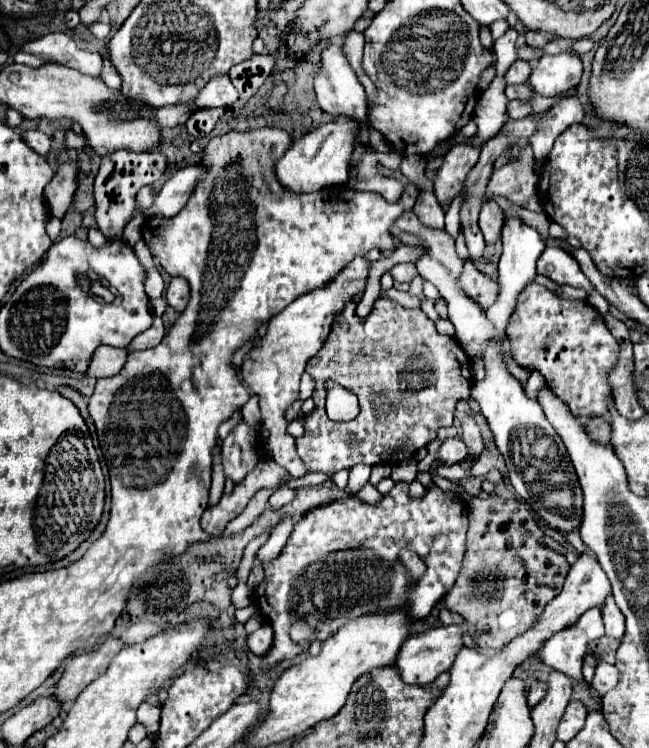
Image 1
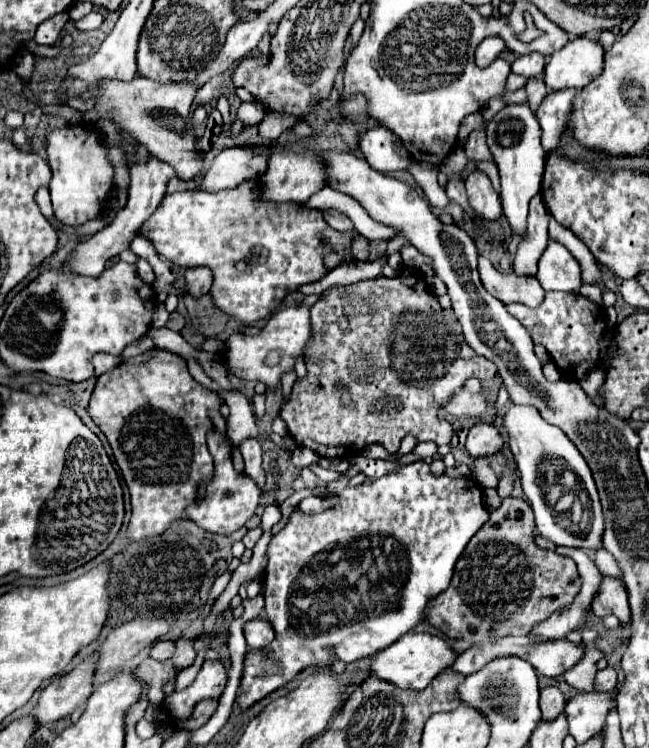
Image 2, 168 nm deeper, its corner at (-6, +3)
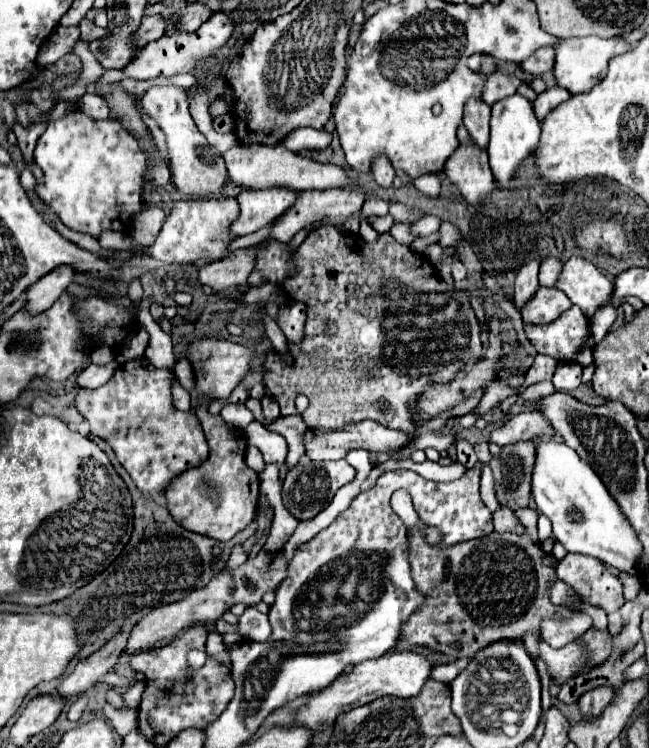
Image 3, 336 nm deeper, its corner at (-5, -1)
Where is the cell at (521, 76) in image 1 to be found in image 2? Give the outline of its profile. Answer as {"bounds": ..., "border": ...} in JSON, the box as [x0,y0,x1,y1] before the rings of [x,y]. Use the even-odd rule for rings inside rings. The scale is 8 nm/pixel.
{"bounds":[512,52,546,78],"border":[[[532,52],[532,54],[526,54],[526,56],[518,56],[512,62],[512,72],[522,74],[526,78],[538,78],[538,76],[542,76],[544,66],[546,66],[546,56]]]}

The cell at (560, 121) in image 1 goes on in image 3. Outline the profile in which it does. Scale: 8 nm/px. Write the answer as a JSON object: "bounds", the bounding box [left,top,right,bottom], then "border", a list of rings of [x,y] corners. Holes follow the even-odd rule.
{"bounds":[533,86,571,120],"border":[[[559,86],[547,88],[547,90],[541,92],[541,94],[535,98],[535,102],[533,102],[535,116],[537,116],[539,120],[545,120],[545,116],[547,116],[551,110],[555,110],[561,102],[567,102],[569,98],[571,98],[571,94],[569,94],[567,90],[563,90],[563,88],[559,88]]]}

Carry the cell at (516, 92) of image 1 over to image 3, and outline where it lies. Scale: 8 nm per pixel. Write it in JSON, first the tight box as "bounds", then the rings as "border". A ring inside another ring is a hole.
{"bounds":[483,72,523,106],"border":[[[493,72],[487,76],[487,82],[485,82],[485,90],[483,90],[483,102],[493,106],[495,102],[507,98],[507,96],[513,96],[519,88],[519,84],[523,84],[521,78],[517,76],[507,76],[503,72]]]}

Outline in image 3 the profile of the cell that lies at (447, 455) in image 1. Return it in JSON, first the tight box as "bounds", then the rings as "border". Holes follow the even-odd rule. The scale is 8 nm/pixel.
{"bounds":[487,410,553,446],"border":[[[535,410],[522,412],[507,420],[503,426],[489,432],[487,442],[493,442],[497,446],[509,446],[523,440],[537,436],[553,436],[553,428],[549,426],[549,420]]]}

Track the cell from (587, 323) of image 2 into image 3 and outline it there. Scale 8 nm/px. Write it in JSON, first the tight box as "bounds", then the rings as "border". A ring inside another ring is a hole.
{"bounds":[523,306,591,362],"border":[[[571,306],[557,320],[549,322],[549,324],[523,324],[523,328],[525,328],[525,334],[531,340],[531,344],[537,348],[537,352],[555,358],[557,362],[575,360],[575,354],[579,354],[583,350],[583,346],[587,344],[587,340],[591,338],[591,334],[589,334],[591,322],[579,306]]]}

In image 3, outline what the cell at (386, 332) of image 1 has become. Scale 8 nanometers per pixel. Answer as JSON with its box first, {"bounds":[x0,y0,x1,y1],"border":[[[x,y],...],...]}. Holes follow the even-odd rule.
{"bounds":[265,226,483,434],"border":[[[321,226],[321,228],[313,230],[305,238],[305,242],[299,246],[299,250],[297,250],[297,268],[299,268],[297,270],[299,276],[293,274],[293,278],[287,278],[285,284],[283,284],[283,290],[287,290],[289,298],[301,300],[301,302],[307,304],[307,324],[305,324],[303,344],[301,346],[289,346],[291,354],[293,354],[293,366],[287,366],[279,358],[279,354],[269,354],[267,362],[265,362],[265,368],[267,368],[267,372],[265,372],[265,386],[267,386],[269,394],[277,400],[277,404],[281,408],[281,416],[297,414],[295,396],[297,394],[305,394],[309,398],[309,408],[301,414],[301,418],[307,424],[307,428],[311,428],[311,430],[325,430],[325,432],[329,432],[329,430],[343,430],[347,424],[357,424],[361,420],[373,418],[379,424],[391,428],[391,430],[397,430],[397,432],[403,432],[403,434],[413,434],[415,428],[417,428],[417,424],[415,424],[415,410],[417,410],[417,400],[419,400],[421,392],[431,382],[445,384],[445,382],[453,380],[455,374],[471,362],[471,358],[475,358],[475,362],[483,360],[483,346],[481,346],[481,340],[479,340],[481,326],[479,326],[479,322],[477,322],[477,318],[473,314],[473,308],[469,304],[469,296],[465,292],[455,290],[449,284],[445,284],[439,278],[435,266],[423,254],[411,252],[407,246],[395,242],[395,238],[391,234],[381,234],[375,244],[367,244],[367,242],[363,242],[361,236],[341,234],[333,226]]]}

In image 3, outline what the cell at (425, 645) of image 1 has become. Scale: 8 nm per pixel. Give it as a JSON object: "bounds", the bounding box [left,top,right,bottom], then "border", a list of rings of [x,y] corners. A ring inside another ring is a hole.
{"bounds":[295,650,433,732],"border":[[[413,650],[389,652],[381,658],[361,662],[349,674],[341,674],[333,684],[329,684],[321,692],[313,694],[313,698],[305,706],[299,708],[295,722],[309,726],[313,732],[319,732],[319,730],[331,726],[339,714],[349,712],[351,708],[363,706],[375,698],[381,698],[387,694],[399,696],[399,698],[413,698],[423,690],[427,678],[431,676],[431,670],[433,670],[433,664],[429,662],[429,658],[425,654],[419,654]]]}

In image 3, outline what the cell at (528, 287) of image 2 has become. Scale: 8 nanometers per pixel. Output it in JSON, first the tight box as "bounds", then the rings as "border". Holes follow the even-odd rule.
{"bounds":[521,288,571,324],"border":[[[539,288],[531,300],[525,302],[523,310],[521,310],[521,316],[525,322],[533,322],[533,324],[545,324],[553,318],[557,318],[557,314],[561,314],[565,308],[569,308],[571,302],[569,298],[553,288],[553,290],[547,290],[547,288]]]}

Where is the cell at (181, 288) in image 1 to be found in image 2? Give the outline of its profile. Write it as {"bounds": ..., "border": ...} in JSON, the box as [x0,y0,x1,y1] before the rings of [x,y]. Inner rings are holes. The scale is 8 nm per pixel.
{"bounds":[186,266,212,298],"border":[[[198,266],[198,268],[188,268],[186,270],[186,286],[190,290],[190,294],[194,298],[208,294],[210,286],[212,286],[212,274],[210,270],[206,270],[206,266]]]}

